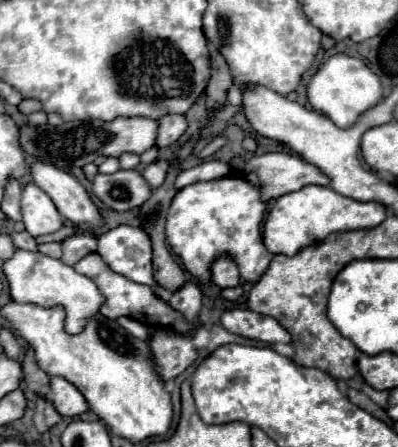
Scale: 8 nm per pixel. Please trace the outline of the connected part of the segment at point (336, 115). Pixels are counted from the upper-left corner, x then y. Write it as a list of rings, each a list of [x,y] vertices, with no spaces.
[[[335,54],[327,58],[327,62],[309,78],[307,82],[307,98],[309,104],[331,118],[339,128],[347,128],[357,120],[357,116],[371,106],[379,104],[381,98],[381,82],[379,76],[373,74],[367,64],[359,58],[351,58],[345,54]]]

